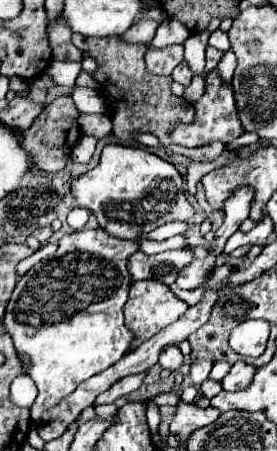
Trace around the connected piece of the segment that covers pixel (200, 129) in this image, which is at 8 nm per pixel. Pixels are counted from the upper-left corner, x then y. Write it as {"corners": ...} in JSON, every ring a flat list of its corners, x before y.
{"corners":[[212,70,206,78,206,94,194,104,196,108,196,120,194,124,178,124,172,128,172,134,170,138,176,142,176,144,182,144,182,146,188,146,188,148,196,148,196,146,202,146,202,144,210,144,214,140,220,140,224,144,232,142,234,138,238,138,240,134,244,134,240,122,238,122,238,116,236,116,236,104,234,104,234,92,232,92,232,86,230,84,224,84,218,76,216,70]]}

